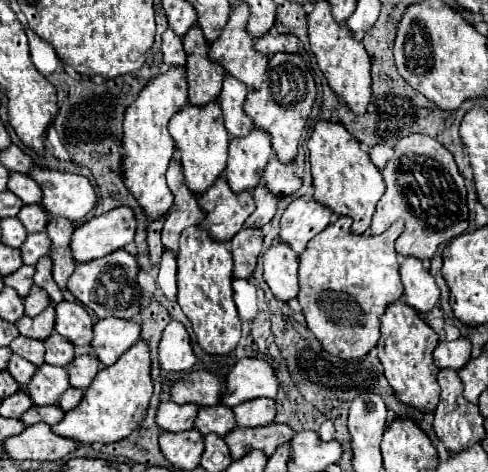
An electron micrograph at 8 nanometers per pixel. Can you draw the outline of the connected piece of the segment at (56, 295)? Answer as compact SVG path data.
M44 256L44 260L40 260L40 264L36 264L36 284L40 288L44 288L48 292L48 296L52 296L54 304L60 304L64 300L64 296L62 296L62 290L58 288L58 284L54 282L52 264L54 262L50 256Z

